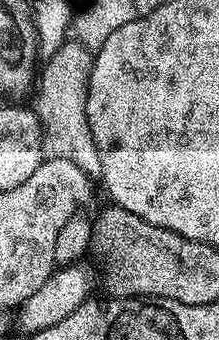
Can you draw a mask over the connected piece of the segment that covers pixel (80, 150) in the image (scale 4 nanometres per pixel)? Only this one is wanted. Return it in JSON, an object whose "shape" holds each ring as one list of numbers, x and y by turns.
{"shape":[[64,41,58,52,47,58,39,71,38,85,34,90,34,109,40,117,45,151,53,158,74,160,74,164,78,164,89,176,99,176,102,172,102,160,98,156,98,148,86,116,86,96,93,57,93,51,81,42]]}

